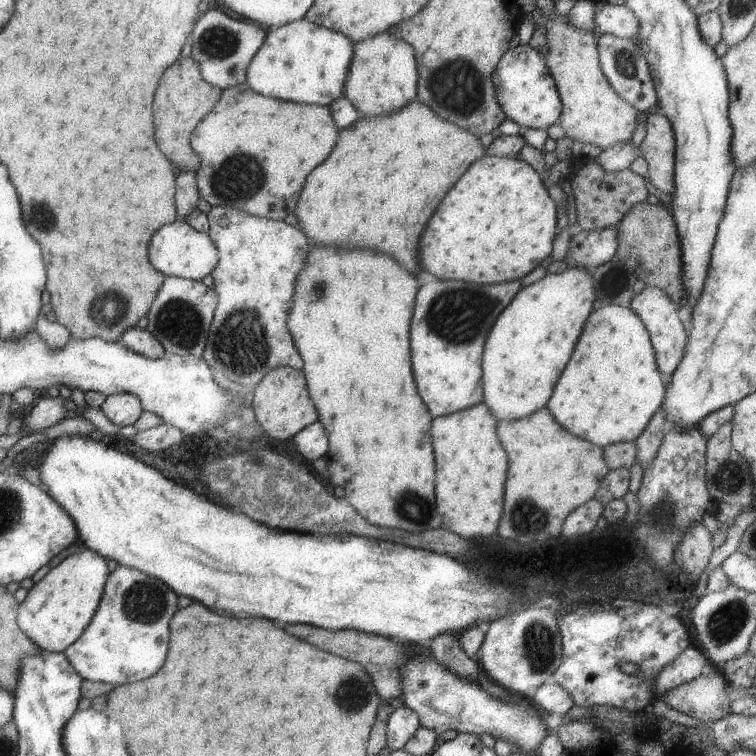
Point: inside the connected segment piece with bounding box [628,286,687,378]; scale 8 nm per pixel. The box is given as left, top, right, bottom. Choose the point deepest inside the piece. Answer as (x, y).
(658, 313)

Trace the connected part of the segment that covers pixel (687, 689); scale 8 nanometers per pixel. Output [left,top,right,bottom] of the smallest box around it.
[661,671,730,723]

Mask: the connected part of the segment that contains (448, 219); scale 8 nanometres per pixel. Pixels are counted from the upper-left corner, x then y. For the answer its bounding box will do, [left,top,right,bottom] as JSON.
[417,155,556,284]

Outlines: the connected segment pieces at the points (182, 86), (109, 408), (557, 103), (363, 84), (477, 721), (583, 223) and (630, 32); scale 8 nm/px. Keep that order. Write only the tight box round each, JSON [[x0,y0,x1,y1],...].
[[153,56,221,170],[99,393,143,428],[492,45,562,129],[342,32,417,116],[401,654,547,753],[567,159,648,231],[594,5,639,39]]

